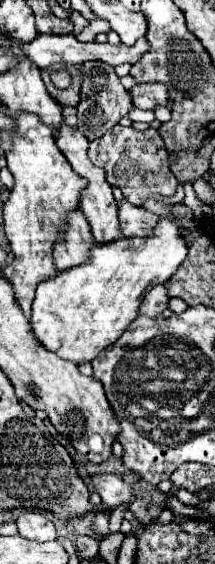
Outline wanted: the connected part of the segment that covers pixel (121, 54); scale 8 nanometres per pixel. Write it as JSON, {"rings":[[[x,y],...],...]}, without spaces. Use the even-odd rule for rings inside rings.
{"rings":[[[38,34],[30,44],[24,44],[24,54],[38,66],[38,68],[48,68],[56,62],[62,62],[62,64],[80,64],[80,62],[86,62],[86,60],[102,60],[110,66],[118,66],[118,64],[136,64],[148,50],[150,50],[150,44],[146,38],[140,38],[134,46],[124,46],[124,44],[118,44],[118,46],[112,46],[112,44],[98,44],[98,42],[80,42],[76,40],[76,36],[68,34],[68,36],[48,36],[48,34]]]}

